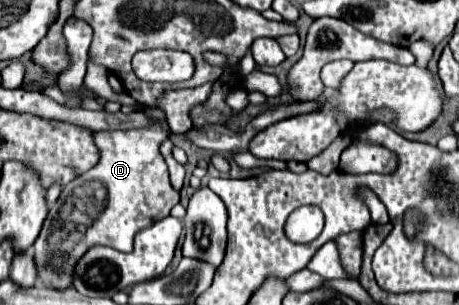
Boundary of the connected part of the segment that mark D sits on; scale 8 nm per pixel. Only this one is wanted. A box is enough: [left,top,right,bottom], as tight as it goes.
[34,109,180,289]

